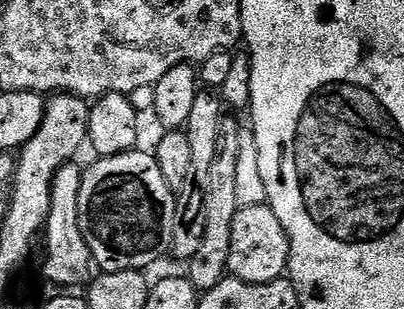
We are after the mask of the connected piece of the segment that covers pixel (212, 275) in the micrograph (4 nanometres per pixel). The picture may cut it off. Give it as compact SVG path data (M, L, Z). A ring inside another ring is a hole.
M219 144L218 154L212 163L212 171L208 175L206 194L204 195L204 239L200 239L200 247L196 247L196 255L188 259L188 276L195 289L205 291L216 287L228 273L228 247L232 243L232 219L236 219L240 208L236 199L236 155L237 144Z

